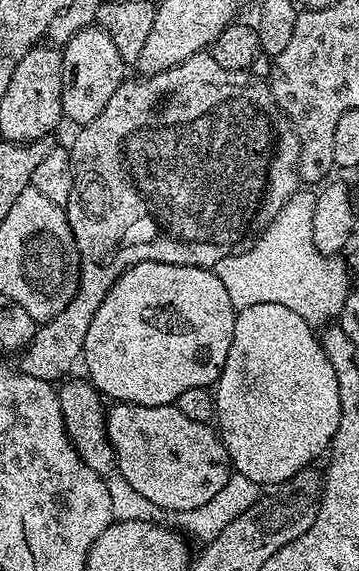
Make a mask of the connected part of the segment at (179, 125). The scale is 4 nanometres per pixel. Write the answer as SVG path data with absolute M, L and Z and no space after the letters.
M202 52L183 60L175 68L167 68L158 74L138 77L138 82L126 80L119 88L115 88L115 96L107 100L107 108L95 116L87 125L80 127L76 132L77 139L71 145L73 156L73 175L75 184L71 188L71 200L65 207L65 214L69 217L71 232L77 241L77 251L81 261L81 275L75 296L71 304L59 316L55 316L50 322L40 323L35 336L28 348L20 355L20 373L30 374L44 382L60 383L70 377L73 370L78 369L83 358L87 331L91 329L91 320L95 320L95 312L99 312L99 304L111 292L111 288L117 283L122 274L144 262L162 262L163 264L175 264L176 266L204 266L211 268L219 264L232 254L239 254L246 249L268 226L277 219L277 214L289 203L289 199L299 190L299 175L297 173L297 161L301 145L299 136L291 124L291 120L275 104L273 94L268 85L257 78L252 78L252 73L244 70L228 70L215 64L212 53Z

